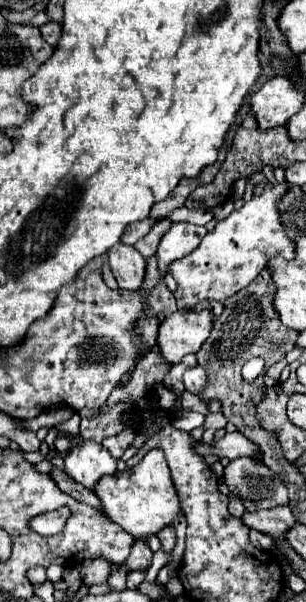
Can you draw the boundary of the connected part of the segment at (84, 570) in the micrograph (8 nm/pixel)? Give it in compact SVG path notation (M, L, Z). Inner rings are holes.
M102 557L86 559L80 565L80 573L82 573L82 579L86 581L86 585L106 583L110 571L112 571L112 563L108 559L102 559Z

